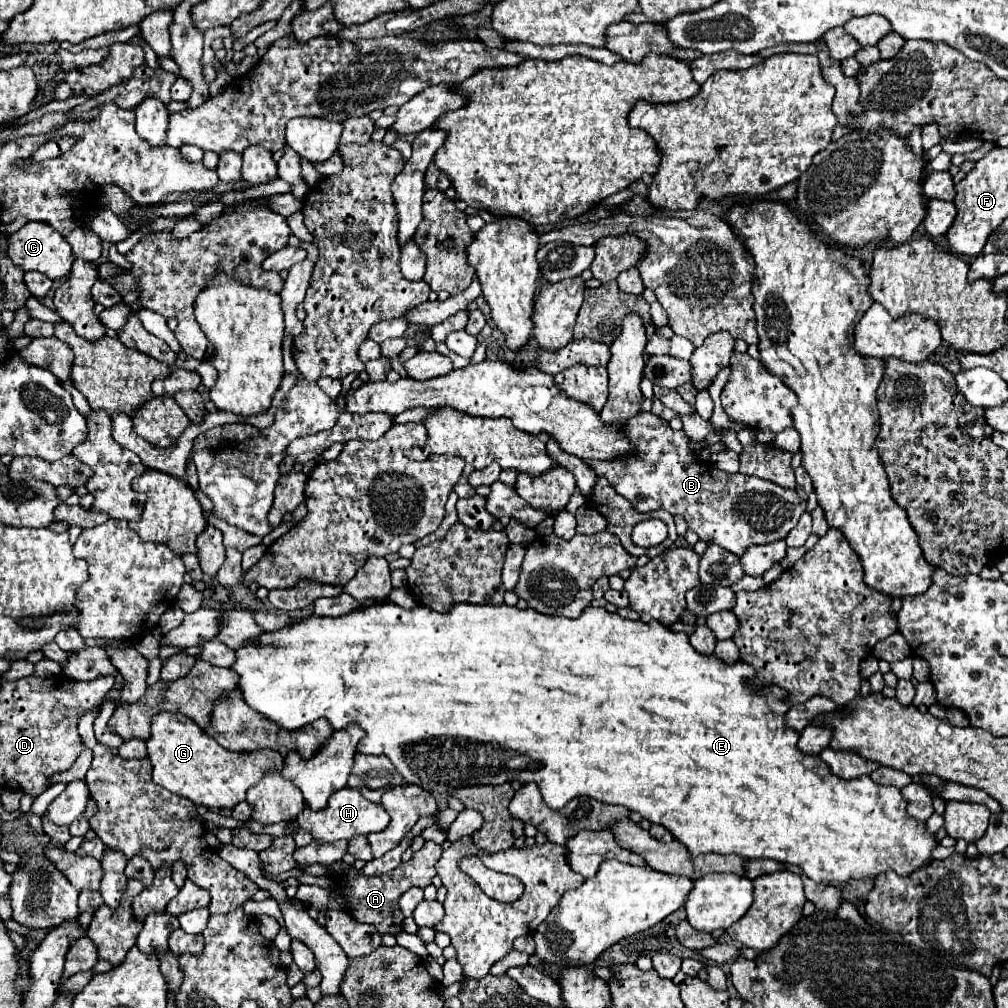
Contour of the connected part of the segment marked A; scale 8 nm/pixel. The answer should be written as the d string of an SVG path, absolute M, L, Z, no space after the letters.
M426 841L424 847L420 851L416 851L412 855L410 861L404 861L400 863L396 869L388 871L386 875L372 875L372 877L364 877L364 875L358 875L356 869L350 869L346 875L340 875L338 879L334 877L334 881L338 885L344 885L346 883L346 893L348 893L348 913L360 921L360 923L372 923L376 925L378 933L384 935L384 933L400 933L402 931L402 911L398 907L398 899L402 893L406 893L410 887L426 887L432 883L432 879L436 877L436 863L442 855L442 847L436 845L434 841Z

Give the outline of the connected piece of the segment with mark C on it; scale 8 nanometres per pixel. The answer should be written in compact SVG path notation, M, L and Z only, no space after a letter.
M28 221L20 231L16 231L10 237L8 257L20 269L24 269L24 271L40 271L40 273L48 275L50 279L66 277L70 273L70 269L72 269L72 263L74 263L74 255L72 255L72 249L70 249L68 241L60 233L54 233L54 229L50 225L38 223L38 221Z

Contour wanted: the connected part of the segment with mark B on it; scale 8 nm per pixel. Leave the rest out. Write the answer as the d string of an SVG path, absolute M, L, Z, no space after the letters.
M652 411L634 415L624 425L624 433L632 445L630 453L612 461L592 459L586 465L604 477L640 513L664 509L674 517L682 515L688 529L704 543L720 545L736 557L742 557L750 545L784 539L806 511L806 501L792 489L752 475L726 473L710 461L698 461L696 451L690 449L686 431L674 431L666 419Z

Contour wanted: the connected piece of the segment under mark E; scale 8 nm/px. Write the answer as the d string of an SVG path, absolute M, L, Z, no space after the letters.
M374 601L374 605L368 605L368 607L362 607L362 609L354 609L342 617L316 617L316 615L310 615L310 617L304 617L292 625L286 625L278 631L266 631L262 633L258 639L254 641L246 641L240 649L236 649L236 661L230 665L230 669L234 669L238 675L240 675L240 683L238 683L238 689L242 691L242 699L244 703L262 713L264 717L268 717L270 721L278 723L282 729L288 729L288 731L294 731L294 729L300 729L320 717L326 717L330 721L330 725L334 729L344 729L348 727L350 723L358 723L362 729L364 729L364 739L360 739L360 753L366 753L366 755L386 755L392 765L398 769L398 773L404 777L406 783L412 783L412 785L418 785L426 791L434 791L434 793L452 793L454 789L460 789L460 787L468 787L468 785L502 785L502 783L508 783L508 781L518 781L520 785L528 785L528 783L536 783L546 805L552 807L552 809L562 809L570 799L574 797L580 797L580 795L588 795L600 803L610 803L610 805L624 805L628 809L632 809L634 813L638 813L640 817L648 819L650 823L658 823L658 825L664 825L672 835L674 839L678 839L680 843L688 845L690 853L694 855L706 855L706 853L720 853L720 855L728 855L728 853L736 853L736 855L742 855L746 859L774 859L774 861L780 861L780 863L788 863L788 865L796 865L804 871L804 875L808 875L812 881L816 883L846 883L850 879L862 879L862 877L876 877L876 873L884 873L888 869L896 871L898 875L910 875L910 871L914 869L920 869L922 865L926 865L930 861L930 851L932 847L936 845L936 839L932 833L926 833L926 823L920 823L912 817L906 815L906 801L902 799L900 795L900 789L894 789L890 785L878 785L874 783L868 775L862 775L862 777L856 777L856 779L840 779L836 775L830 775L826 771L822 773L817 773L818 768L812 770L806 769L806 765L810 767L828 767L824 761L820 761L818 757L806 757L798 747L796 747L796 741L798 741L798 733L788 729L784 725L784 713L786 709L790 707L788 703L784 703L784 695L786 691L778 689L778 687L772 687L772 689L762 689L762 691L756 691L752 689L750 685L744 683L744 679L752 679L754 677L754 669L750 669L750 665L742 663L742 661L736 661L734 665L726 665L724 661L716 659L714 655L700 655L698 651L694 651L694 647L690 645L688 641L688 635L684 633L672 633L668 627L664 627L660 621L650 621L650 623L642 623L642 621L630 621L630 619L624 619L620 617L618 613L608 613L604 607L586 607L582 611L580 617L576 619L566 619L566 617L550 617L550 615L542 615L534 609L518 609L516 605L510 607L506 603L502 605L474 605L474 603L456 603L452 605L452 609L448 613L436 613L432 609L426 609L426 607L414 607L414 609L402 609L400 605L392 603L392 601Z

